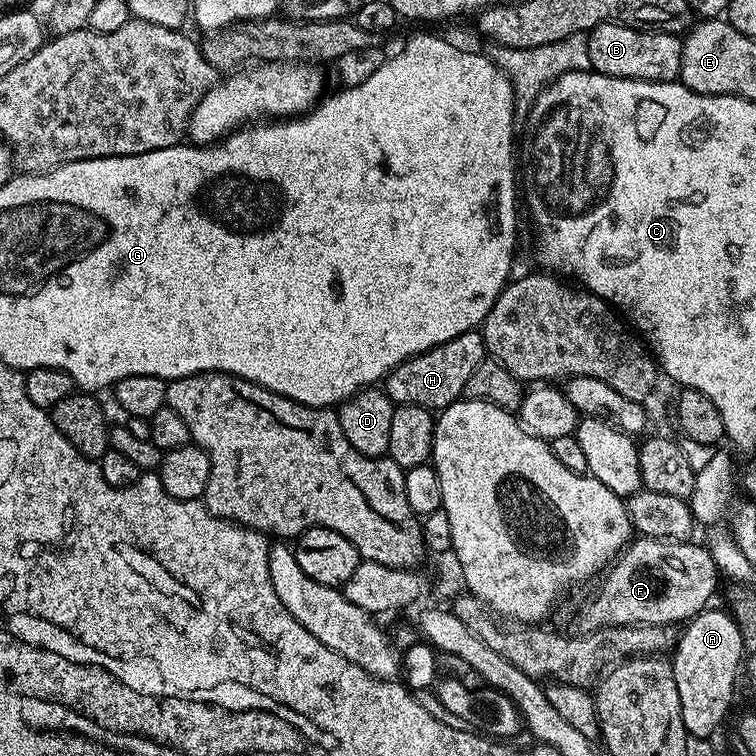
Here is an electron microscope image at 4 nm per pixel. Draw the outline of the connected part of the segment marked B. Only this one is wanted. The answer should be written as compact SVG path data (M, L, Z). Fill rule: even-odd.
M600 24L587 33L591 71L627 80L672 82L682 66L683 39L671 32L644 32L625 24Z

